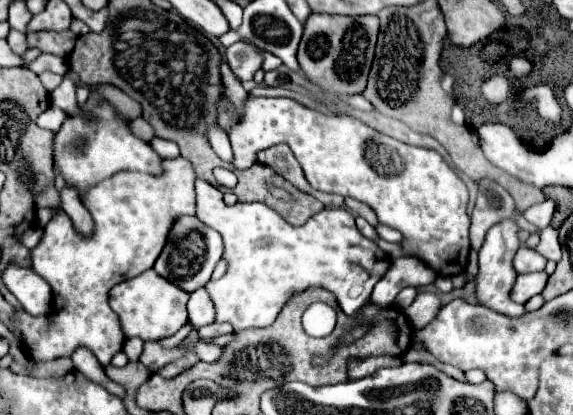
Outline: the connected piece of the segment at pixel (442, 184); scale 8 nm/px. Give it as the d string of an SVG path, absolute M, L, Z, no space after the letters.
M248 94L248 98L244 100L244 112L240 120L230 126L228 138L234 150L232 164L238 170L246 170L252 164L256 164L256 156L260 150L276 146L278 142L286 142L292 148L296 160L304 170L306 180L314 190L350 196L358 202L368 204L376 212L378 222L388 224L402 232L404 238L400 246L406 256L422 260L430 270L434 270L440 276L456 276L466 270L466 260L470 250L468 244L470 218L466 212L468 188L438 152L398 142L350 116L326 116L290 98L254 97L252 94Z

